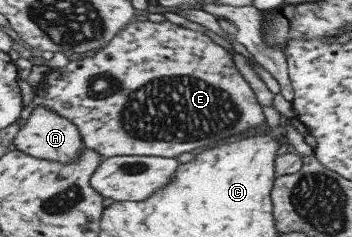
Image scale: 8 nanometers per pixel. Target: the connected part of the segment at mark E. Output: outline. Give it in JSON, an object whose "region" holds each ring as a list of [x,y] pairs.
{"region":[[[133,20],[93,56],[50,69],[42,76],[40,86],[44,95],[37,99],[39,104],[73,123],[84,148],[105,158],[143,155],[175,158],[183,152],[213,148],[231,138],[237,140],[247,130],[261,128],[265,120],[255,92],[233,64],[232,55],[203,33],[167,20],[157,23]]]}

